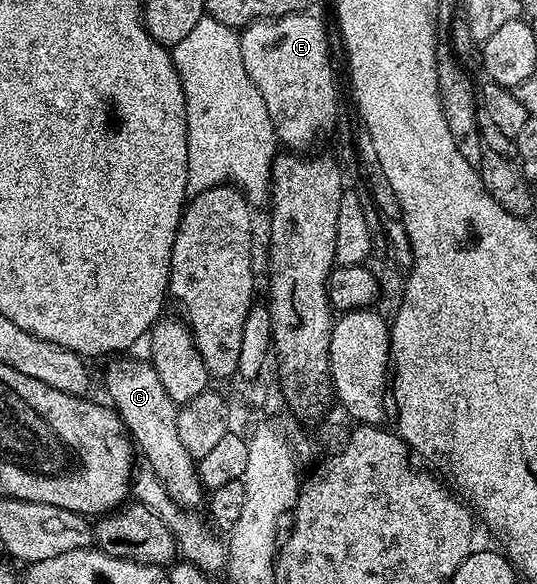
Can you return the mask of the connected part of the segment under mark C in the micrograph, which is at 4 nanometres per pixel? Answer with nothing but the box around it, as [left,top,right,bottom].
[103,357,205,507]

